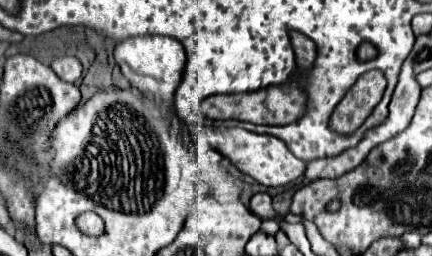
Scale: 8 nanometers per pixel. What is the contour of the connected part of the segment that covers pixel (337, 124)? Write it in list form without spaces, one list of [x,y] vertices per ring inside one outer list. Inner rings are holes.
[[[369,70],[359,76],[351,90],[337,104],[329,121],[329,128],[337,134],[353,134],[365,118],[371,114],[375,104],[381,100],[385,90],[385,76],[381,70]]]

